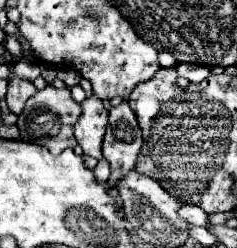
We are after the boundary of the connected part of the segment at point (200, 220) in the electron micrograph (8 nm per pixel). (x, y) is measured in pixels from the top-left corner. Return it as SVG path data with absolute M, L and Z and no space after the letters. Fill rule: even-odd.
M184 204L184 208L180 208L180 218L184 218L188 224L196 224L196 226L204 226L204 228L210 226L208 214L204 214L198 206Z

